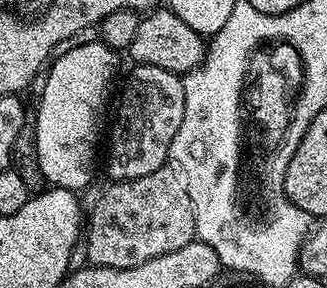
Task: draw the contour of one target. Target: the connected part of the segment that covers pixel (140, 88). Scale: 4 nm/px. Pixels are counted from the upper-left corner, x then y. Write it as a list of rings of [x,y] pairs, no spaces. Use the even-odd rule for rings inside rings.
[[[134,65],[131,68],[122,92],[119,95],[117,92],[116,106],[112,111],[114,124],[111,127],[109,124],[108,138],[104,143],[106,171],[114,181],[145,177],[167,166],[172,137],[176,137],[180,121],[184,121],[184,85],[181,78],[168,69],[156,69],[156,65]]]

